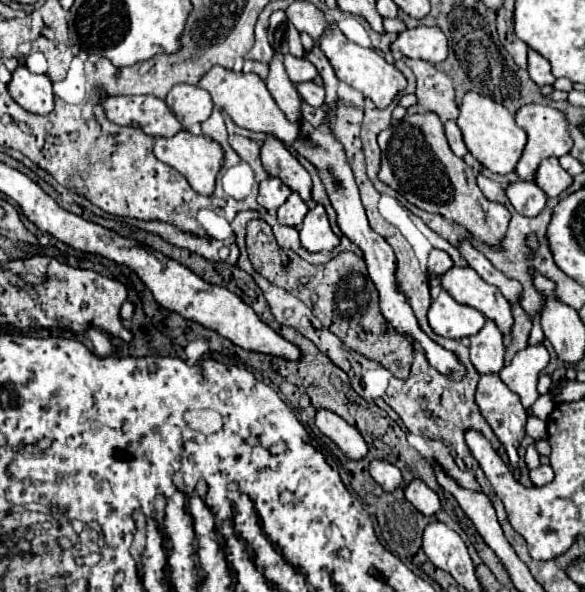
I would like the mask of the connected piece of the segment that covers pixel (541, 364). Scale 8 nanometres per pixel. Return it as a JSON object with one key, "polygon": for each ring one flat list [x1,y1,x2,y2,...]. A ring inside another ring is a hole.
{"polygon":[[536,344,528,346,526,350,520,350,510,362,510,366,504,366,500,378,514,394,520,396,524,408,530,408,540,398,536,390,536,380,538,374,546,368,548,360,550,356,544,344]]}

